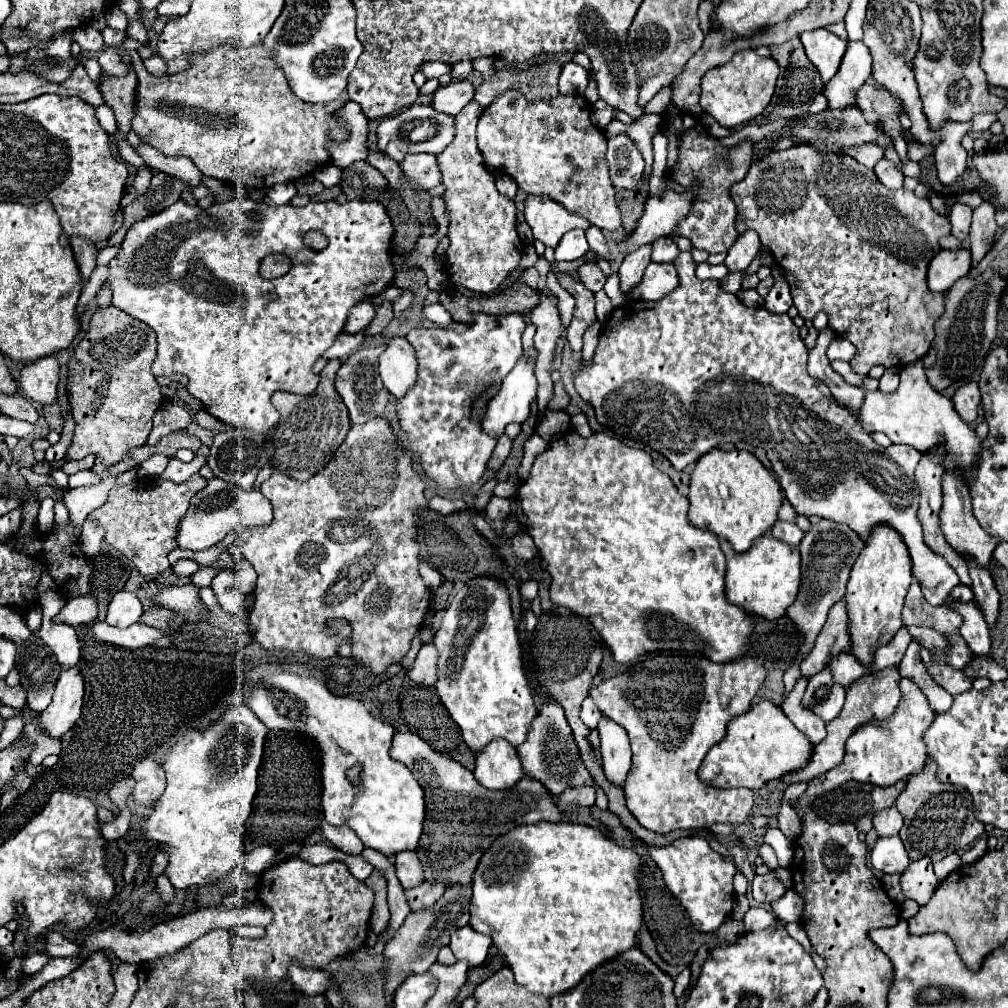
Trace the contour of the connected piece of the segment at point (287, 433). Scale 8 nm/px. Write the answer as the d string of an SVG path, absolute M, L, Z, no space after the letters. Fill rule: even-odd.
M336 358L324 366L324 370L320 372L320 384L314 392L316 398L300 398L298 394L288 394L284 390L278 390L272 396L272 404L280 412L278 424L266 432L266 450L268 458L272 458L270 466L274 470L284 472L296 480L306 480L316 474L318 466L322 468L344 442L350 430L350 420L348 410L334 388L338 368L340 360ZM312 462L316 462L316 468L312 466Z

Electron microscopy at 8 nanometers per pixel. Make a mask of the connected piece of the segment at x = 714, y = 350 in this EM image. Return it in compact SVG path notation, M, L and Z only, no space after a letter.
M680 252L676 258L674 258L674 266L678 270L678 276L680 276L680 286L670 292L668 296L664 296L662 300L656 300L656 302L636 302L636 300L628 300L624 306L616 308L612 312L612 316L608 318L608 322L604 324L604 330L602 330L602 336L600 336L600 342L598 342L598 348L596 348L596 354L594 354L594 362L592 366L580 366L578 368L578 374L574 378L574 384L576 384L576 390L578 394L582 396L582 400L590 402L596 410L596 420L610 428L616 436L620 438L630 438L630 440L636 440L636 442L642 442L644 446L660 452L662 456L666 456L670 460L670 464L676 468L676 470L684 470L688 464L696 462L702 454L706 454L708 450L712 448L718 448L720 444L726 444L726 442L748 442L752 446L760 446L766 450L768 454L768 460L772 462L772 468L774 468L774 474L778 478L778 484L784 492L784 498L792 504L792 508L802 514L802 516L820 516L820 518L826 518L826 520L832 520L832 522L838 522L838 524L846 524L850 526L854 532L860 534L860 538L866 542L872 534L872 530L878 526L878 524L888 524L890 528L894 528L900 538L904 540L904 544L908 546L908 552L910 552L910 560L912 560L912 574L916 578L916 582L922 586L922 594L924 594L924 600L930 602L932 606L938 606L946 600L946 596L952 592L952 588L956 584L960 584L958 580L958 574L954 572L952 566L948 566L948 562L944 558L940 558L940 554L932 552L926 542L924 542L924 536L922 536L922 526L920 526L920 520L918 520L918 500L920 500L920 494L916 494L916 478L914 478L914 470L916 470L916 464L918 460L922 458L922 454L918 450L912 450L912 446L888 446L888 448L882 448L878 446L870 436L868 432L864 432L864 428L860 426L860 422L844 408L840 408L828 386L816 378L812 378L808 372L806 372L806 362L808 362L808 350L806 350L806 344L804 340L800 338L798 334L798 328L794 326L794 322L790 320L788 314L774 314L770 310L766 310L764 306L760 308L748 308L744 306L736 294L728 294L720 288L720 282L718 280L698 280L694 276L694 270L696 270L696 262L692 260L692 254L690 252Z

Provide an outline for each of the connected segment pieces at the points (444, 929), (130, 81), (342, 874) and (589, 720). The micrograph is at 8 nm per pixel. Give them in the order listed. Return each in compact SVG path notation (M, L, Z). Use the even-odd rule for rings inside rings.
M452 884L442 898L432 904L428 910L420 912L410 912L404 924L398 928L394 938L386 944L384 954L390 958L388 960L388 982L386 982L386 992L388 992L388 1004L392 1006L392 994L400 980L404 980L412 972L426 972L438 956L438 950L448 946L450 942L450 932L458 930L460 926L468 924L470 918L470 900L472 900L472 888L462 886L462 884Z
M126 56L122 58L122 62L126 62L130 66L126 76L106 76L102 74L100 78L100 92L104 94L106 104L114 110L116 114L116 122L120 128L120 134L126 138L126 132L130 130L130 120L134 116L134 92L136 92L136 72L132 66L132 60Z
M288 858L260 874L258 898L272 908L274 920L266 926L266 936L250 940L238 936L234 940L232 958L242 974L262 986L286 980L286 970L298 958L300 966L322 968L336 956L358 950L368 936L368 922L374 904L374 892L356 880L344 862L328 862L322 866L308 864L300 858Z
M590 696L587 697L588 699L584 699L582 702L582 707L580 711L580 716L584 724L588 726L590 729L597 728L598 722L602 717L601 712L597 709L594 702Z

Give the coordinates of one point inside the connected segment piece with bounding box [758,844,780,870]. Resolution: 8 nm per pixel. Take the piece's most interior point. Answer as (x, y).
(766, 852)

